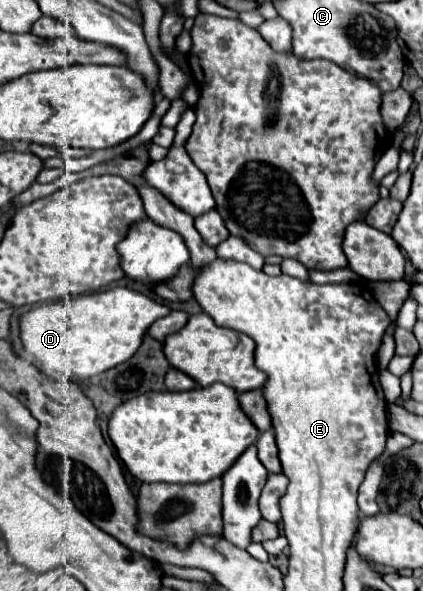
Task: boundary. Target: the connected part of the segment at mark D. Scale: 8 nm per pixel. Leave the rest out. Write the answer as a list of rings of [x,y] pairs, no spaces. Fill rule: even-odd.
[[[113,287],[101,293],[33,307],[21,317],[21,339],[25,351],[35,357],[35,363],[43,373],[89,379],[131,359],[153,321],[169,313],[169,305],[157,303],[139,291]]]

